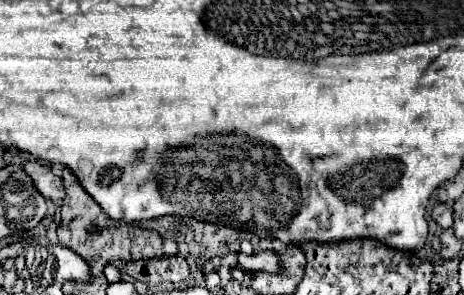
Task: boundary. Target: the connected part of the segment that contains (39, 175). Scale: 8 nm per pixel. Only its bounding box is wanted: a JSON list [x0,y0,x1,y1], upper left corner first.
[24,161,64,201]

